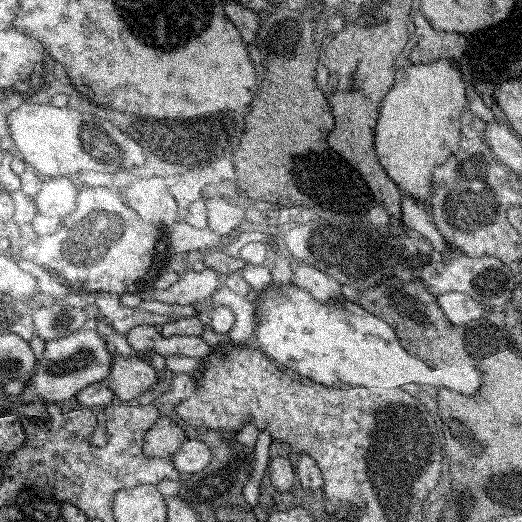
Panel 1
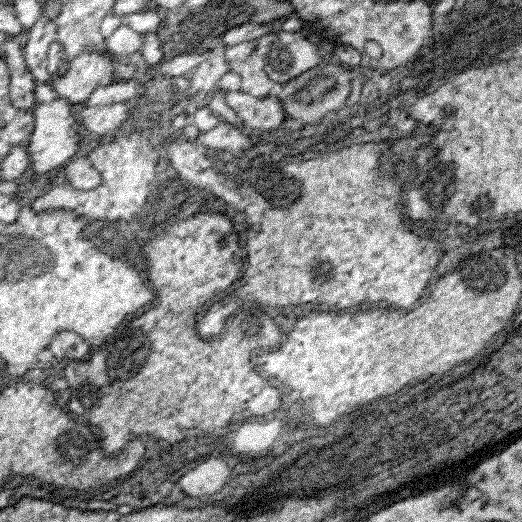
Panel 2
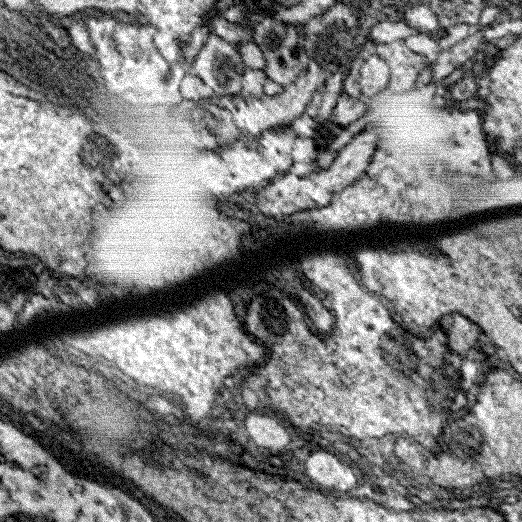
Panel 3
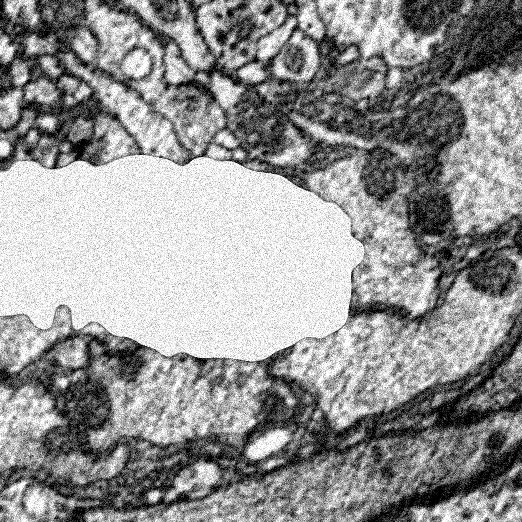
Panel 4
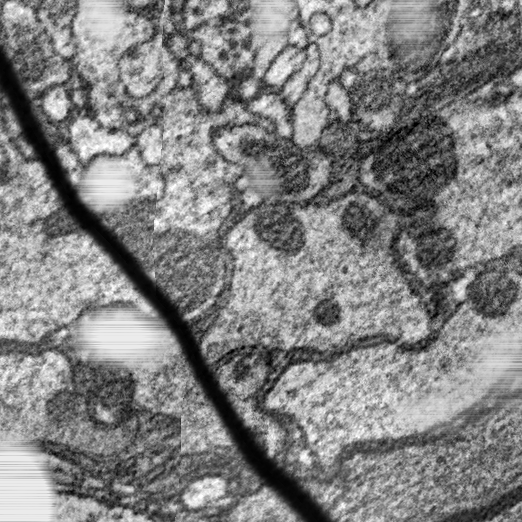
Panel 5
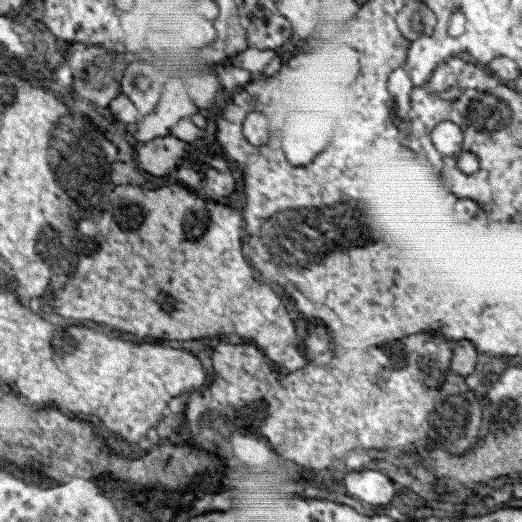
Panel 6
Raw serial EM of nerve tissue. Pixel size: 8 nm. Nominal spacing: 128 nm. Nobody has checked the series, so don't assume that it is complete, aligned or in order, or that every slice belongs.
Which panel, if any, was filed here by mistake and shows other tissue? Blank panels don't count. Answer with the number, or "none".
1

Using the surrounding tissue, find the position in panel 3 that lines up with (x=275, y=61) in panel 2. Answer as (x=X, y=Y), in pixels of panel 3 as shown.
(x=237, y=71)

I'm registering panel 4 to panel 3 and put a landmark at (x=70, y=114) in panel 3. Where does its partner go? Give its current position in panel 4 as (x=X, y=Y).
(x=469, y=77)

